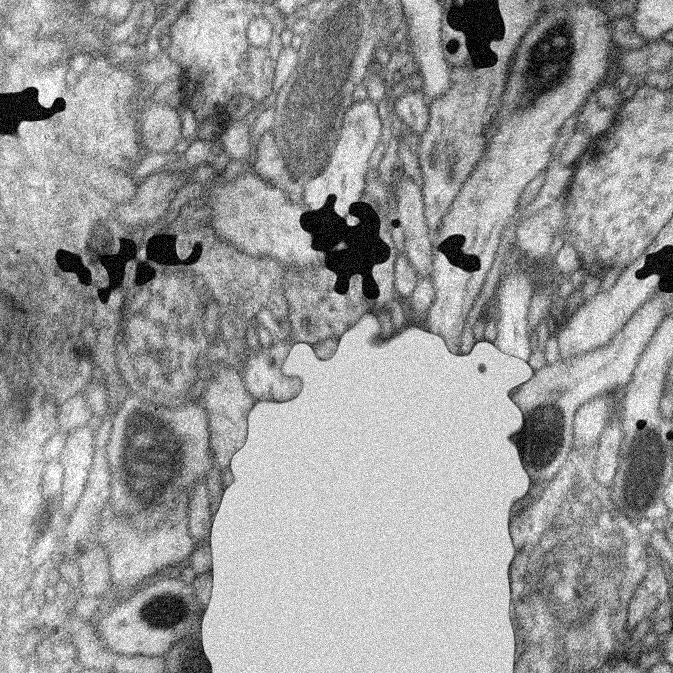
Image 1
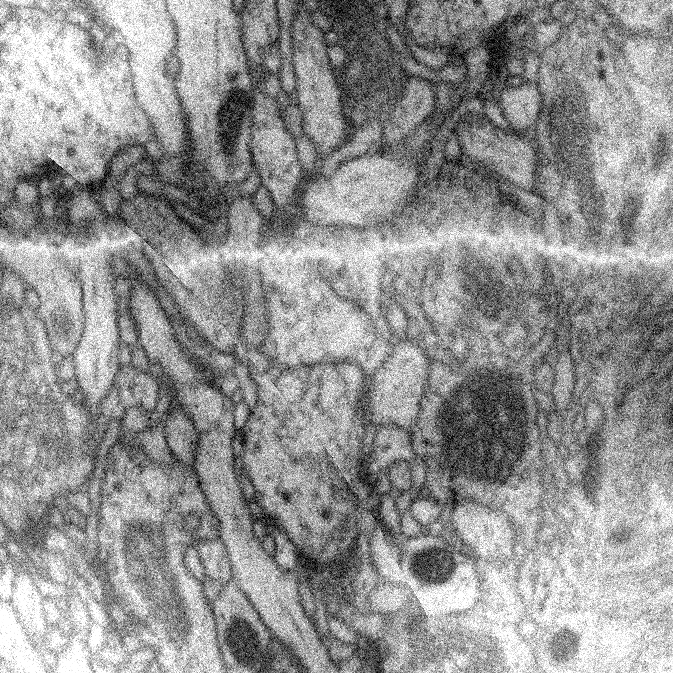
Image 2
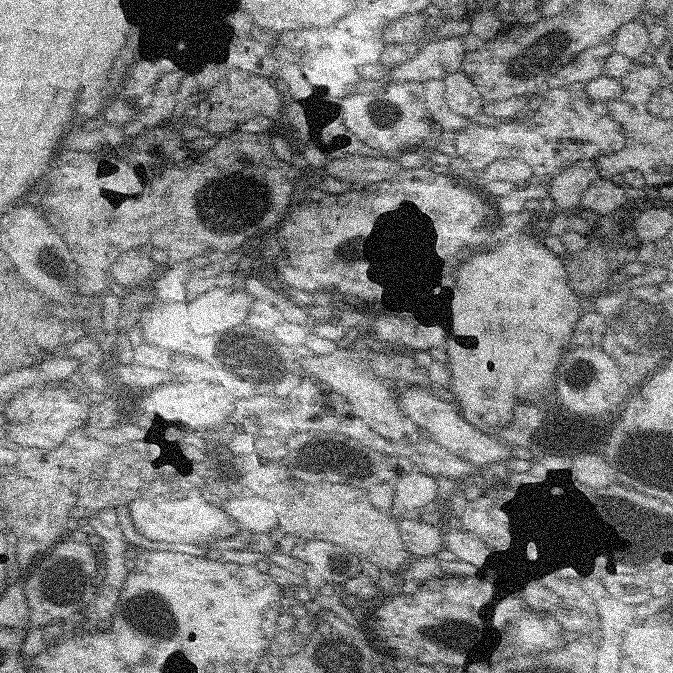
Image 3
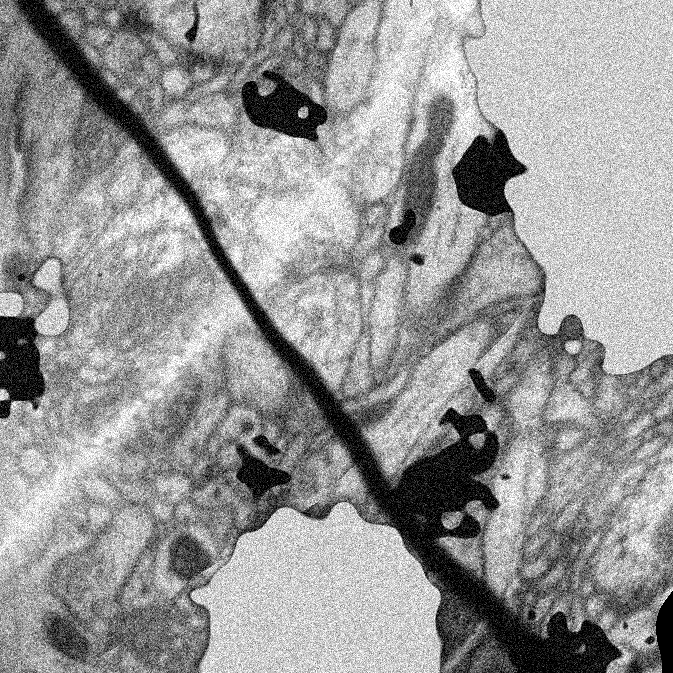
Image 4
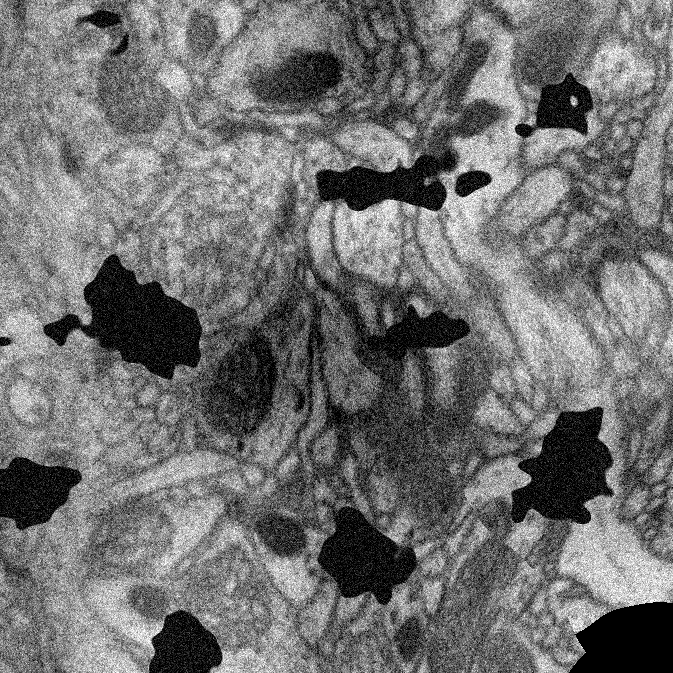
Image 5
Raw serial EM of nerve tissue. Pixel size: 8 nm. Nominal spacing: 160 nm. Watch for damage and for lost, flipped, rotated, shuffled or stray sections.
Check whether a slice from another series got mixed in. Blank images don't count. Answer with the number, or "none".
3

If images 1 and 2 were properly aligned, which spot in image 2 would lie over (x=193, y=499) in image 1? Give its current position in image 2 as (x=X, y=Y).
(x=447, y=453)

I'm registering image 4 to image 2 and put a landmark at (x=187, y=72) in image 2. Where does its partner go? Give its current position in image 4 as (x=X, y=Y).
(x=472, y=96)

